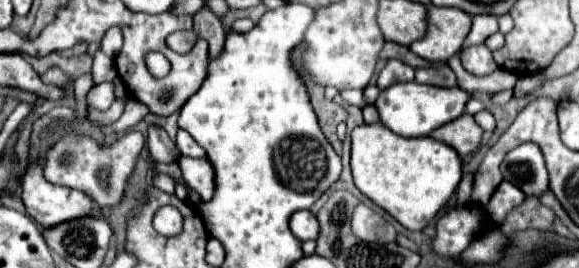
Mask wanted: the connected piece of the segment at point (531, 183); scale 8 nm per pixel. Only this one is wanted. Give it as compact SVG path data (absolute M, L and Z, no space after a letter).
M535 143L509 151L501 163L501 175L505 181L517 185L527 197L537 197L549 183L543 155Z

